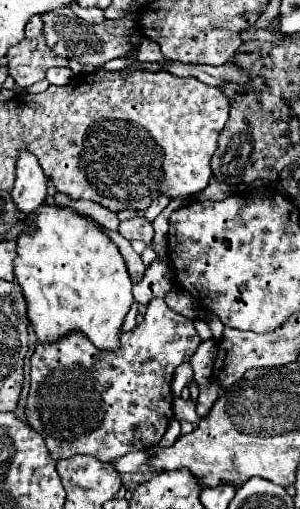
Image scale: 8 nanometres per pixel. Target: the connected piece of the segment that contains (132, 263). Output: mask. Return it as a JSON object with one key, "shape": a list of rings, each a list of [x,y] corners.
{"shape":[[[101,228],[101,230],[115,242],[115,246],[117,246],[119,252],[121,252],[121,256],[125,258],[125,264],[127,264],[127,270],[129,270],[129,276],[131,276],[131,282],[139,282],[139,280],[143,278],[145,266],[143,266],[143,262],[141,262],[141,256],[131,248],[131,242],[125,240],[125,238],[121,238],[117,232],[107,230],[107,228]]]}

